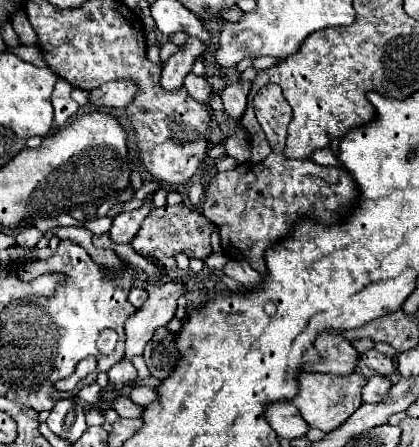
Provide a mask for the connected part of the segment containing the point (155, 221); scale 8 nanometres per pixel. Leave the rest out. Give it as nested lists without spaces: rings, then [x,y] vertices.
[[[166,204],[162,208],[154,208],[154,212],[150,212],[150,216],[146,216],[146,220],[142,222],[142,226],[138,230],[138,236],[130,244],[142,256],[164,262],[166,272],[170,272],[176,268],[174,254],[178,254],[178,252],[184,252],[190,258],[206,260],[212,252],[210,232],[212,232],[212,222],[206,216],[202,216],[198,210],[192,210],[184,204],[180,204],[180,206]]]

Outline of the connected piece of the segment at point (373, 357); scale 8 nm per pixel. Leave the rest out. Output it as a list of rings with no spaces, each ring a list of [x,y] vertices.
[[[374,348],[362,354],[362,362],[364,362],[368,368],[372,368],[374,372],[382,374],[382,376],[392,376],[392,374],[394,374],[394,360],[392,360],[390,356],[374,350]]]

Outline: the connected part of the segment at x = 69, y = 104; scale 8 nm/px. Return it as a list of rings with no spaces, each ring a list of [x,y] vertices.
[[[58,78],[56,84],[54,84],[54,92],[52,92],[52,104],[54,104],[54,122],[58,126],[66,124],[76,112],[78,112],[78,104],[74,102],[74,98],[70,96],[72,94],[72,86]]]

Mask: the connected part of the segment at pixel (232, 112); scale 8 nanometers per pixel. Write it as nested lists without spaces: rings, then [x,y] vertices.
[[[234,82],[222,90],[220,96],[224,104],[224,114],[228,114],[228,118],[238,120],[244,114],[248,92],[250,92],[250,82]]]

